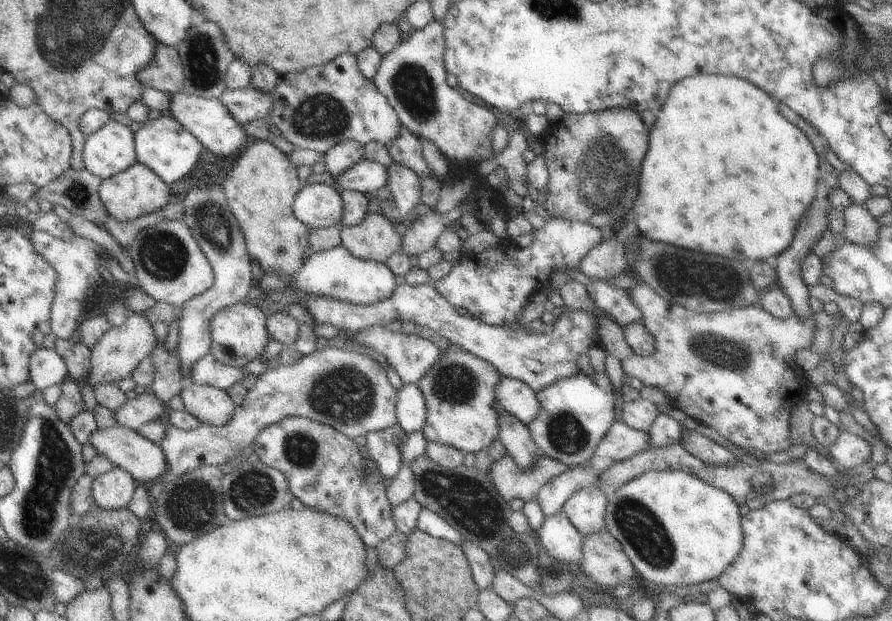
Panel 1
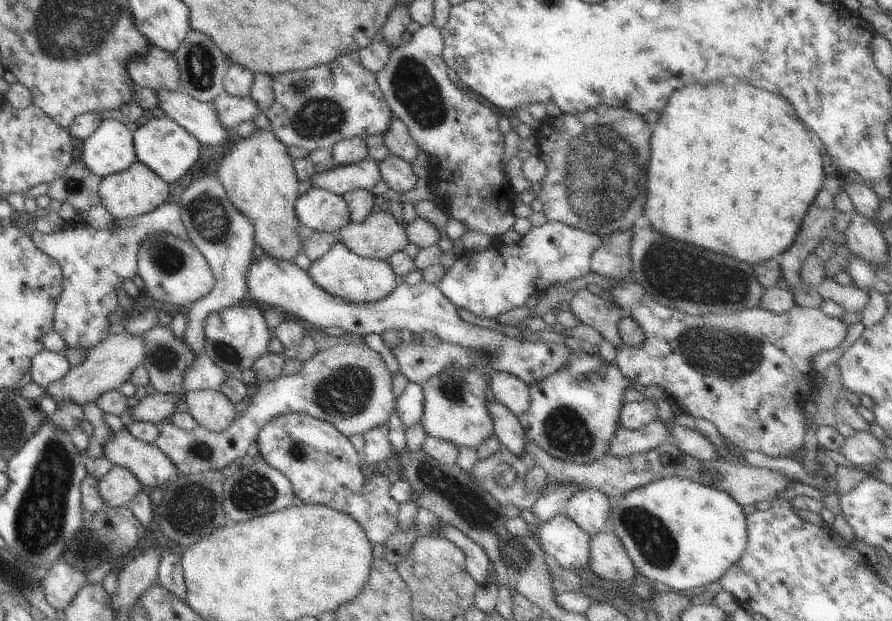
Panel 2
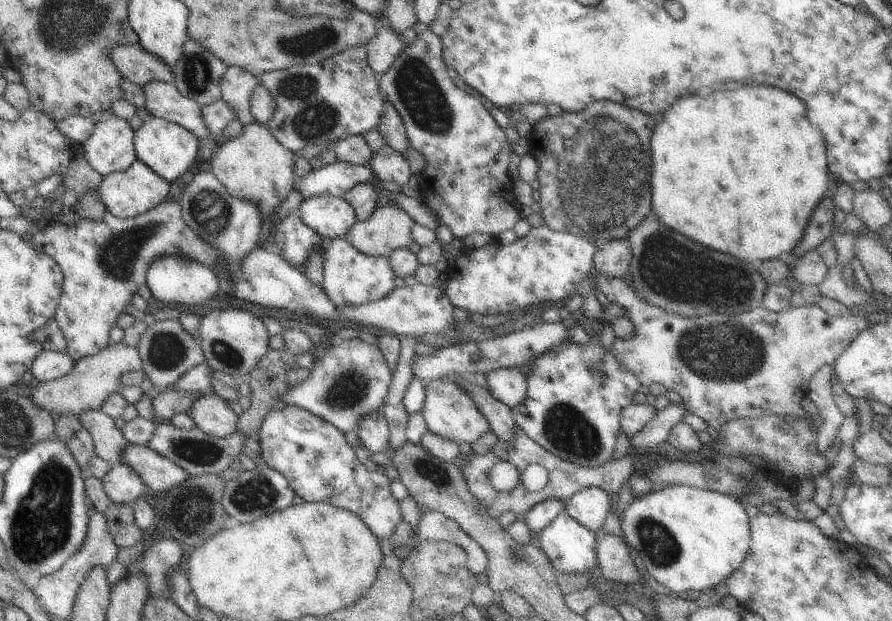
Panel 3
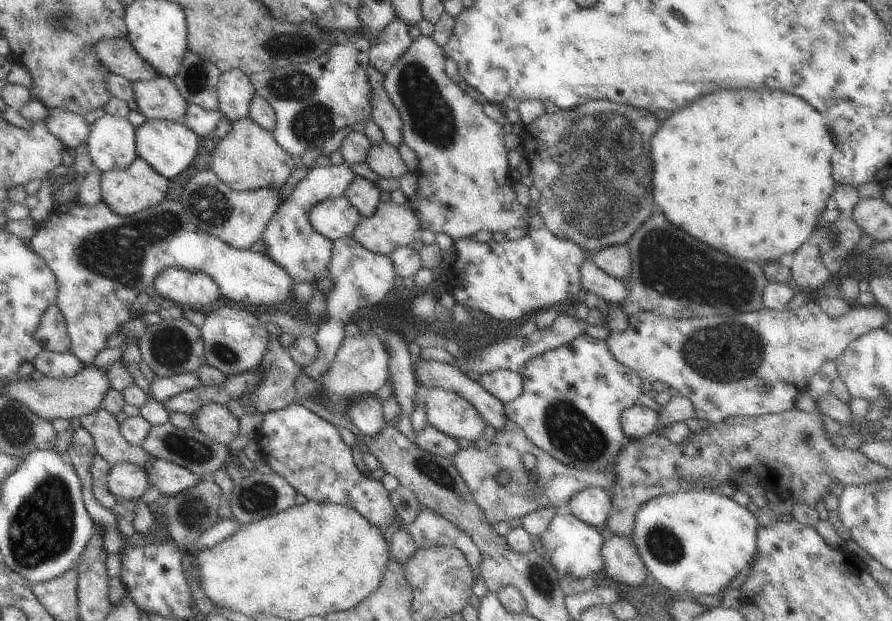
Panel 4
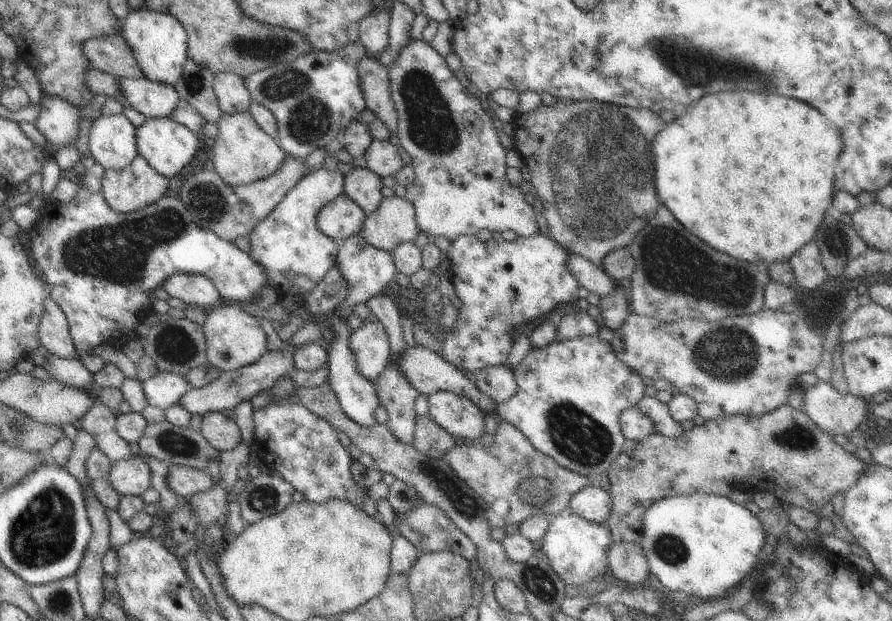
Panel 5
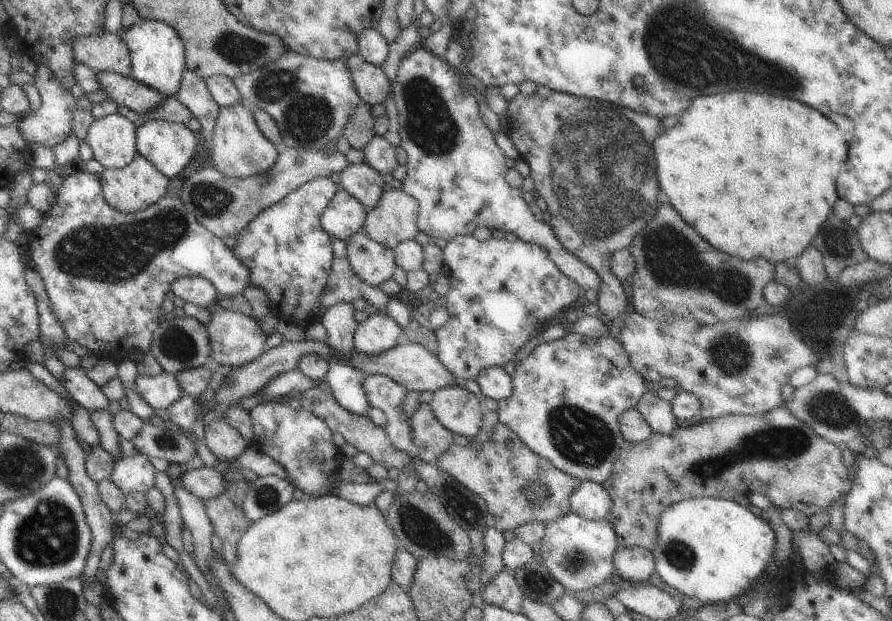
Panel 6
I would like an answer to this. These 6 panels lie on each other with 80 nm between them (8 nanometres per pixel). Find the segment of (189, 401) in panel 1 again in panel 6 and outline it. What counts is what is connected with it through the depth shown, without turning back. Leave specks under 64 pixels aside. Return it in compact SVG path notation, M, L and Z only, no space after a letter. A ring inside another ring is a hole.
M212 420L205 427L205 444L215 454L216 460L237 460L248 448L239 430L223 420Z

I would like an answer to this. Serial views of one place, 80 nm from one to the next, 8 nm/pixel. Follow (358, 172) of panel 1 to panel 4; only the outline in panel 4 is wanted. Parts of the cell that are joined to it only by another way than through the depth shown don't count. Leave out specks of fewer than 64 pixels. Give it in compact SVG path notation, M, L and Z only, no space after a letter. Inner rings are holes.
M325 161L321 162L296 184L292 193L283 200L265 226L260 238L264 242L262 254L270 258L275 265L283 268L290 275L294 285L300 282L314 284L327 273L333 241L314 230L309 214L311 208L318 203L344 195L355 176L348 164L337 166Z

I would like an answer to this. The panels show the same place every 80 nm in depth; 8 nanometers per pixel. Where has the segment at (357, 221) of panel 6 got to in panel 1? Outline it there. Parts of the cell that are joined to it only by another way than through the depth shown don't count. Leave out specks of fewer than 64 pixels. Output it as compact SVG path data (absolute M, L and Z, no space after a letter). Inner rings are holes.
M328 184L305 185L293 202L294 216L312 229L342 226L343 198Z

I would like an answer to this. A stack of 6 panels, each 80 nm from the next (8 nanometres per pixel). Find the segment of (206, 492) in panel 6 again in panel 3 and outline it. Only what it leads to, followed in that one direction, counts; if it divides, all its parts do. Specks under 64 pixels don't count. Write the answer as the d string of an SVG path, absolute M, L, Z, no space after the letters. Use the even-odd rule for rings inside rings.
M129 444L121 462L128 463L142 477L148 490L158 496L192 477L181 466L144 445Z

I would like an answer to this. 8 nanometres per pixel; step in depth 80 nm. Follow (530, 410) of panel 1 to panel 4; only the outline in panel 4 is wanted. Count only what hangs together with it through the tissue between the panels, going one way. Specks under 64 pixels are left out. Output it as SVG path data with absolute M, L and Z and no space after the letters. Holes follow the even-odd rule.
M496 369L481 374L479 383L503 404L512 402L523 391L523 380L517 371Z

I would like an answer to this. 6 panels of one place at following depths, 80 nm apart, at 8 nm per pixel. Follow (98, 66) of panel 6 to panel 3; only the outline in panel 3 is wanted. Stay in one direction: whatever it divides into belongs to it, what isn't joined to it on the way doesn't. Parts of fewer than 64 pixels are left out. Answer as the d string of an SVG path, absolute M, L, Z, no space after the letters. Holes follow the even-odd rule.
M138 43L116 45L109 50L109 57L122 78L138 86L152 81L173 83L173 70Z

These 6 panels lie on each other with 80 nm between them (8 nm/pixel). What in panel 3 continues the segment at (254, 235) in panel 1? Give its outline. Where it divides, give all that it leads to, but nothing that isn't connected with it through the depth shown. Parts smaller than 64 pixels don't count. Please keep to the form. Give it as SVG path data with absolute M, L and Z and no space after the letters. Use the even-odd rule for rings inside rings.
M252 121L243 126L240 134L229 138L222 145L212 160L212 168L209 169L233 197L258 201L264 222L278 211L296 186L296 158L296 154L283 147L266 126Z

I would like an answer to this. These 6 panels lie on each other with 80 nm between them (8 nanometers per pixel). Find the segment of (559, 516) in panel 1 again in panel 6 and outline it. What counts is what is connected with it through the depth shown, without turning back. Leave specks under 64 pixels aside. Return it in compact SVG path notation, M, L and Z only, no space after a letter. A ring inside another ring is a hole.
M570 510L562 518L547 523L544 538L538 546L538 553L536 554L539 555L537 557L545 562L550 574L565 588L566 592L590 593L596 586L600 586L608 580L617 579L613 562L616 551L620 546L617 543L617 534L614 527L605 518L595 521Z

